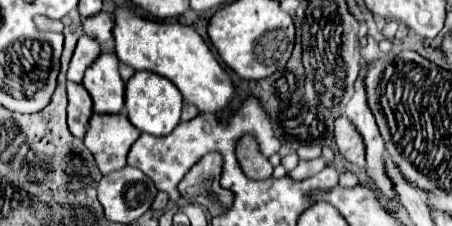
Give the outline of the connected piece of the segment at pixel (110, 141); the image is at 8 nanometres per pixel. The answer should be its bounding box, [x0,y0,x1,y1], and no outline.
[84,113,140,175]

